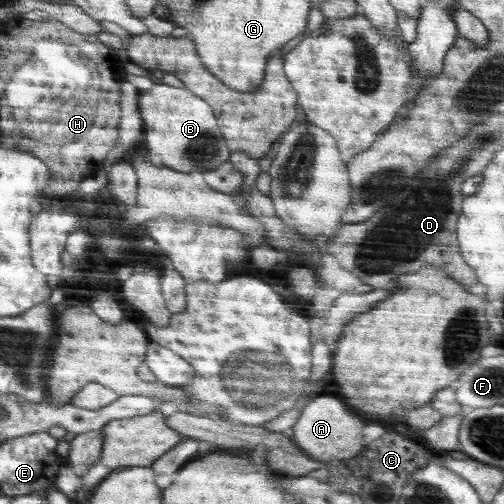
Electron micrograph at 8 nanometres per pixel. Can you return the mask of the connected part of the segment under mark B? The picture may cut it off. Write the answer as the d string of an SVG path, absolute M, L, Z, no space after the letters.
M161 83L144 91L140 108L146 126L146 144L155 159L183 173L213 171L230 161L233 151L218 126L214 109L188 88Z

